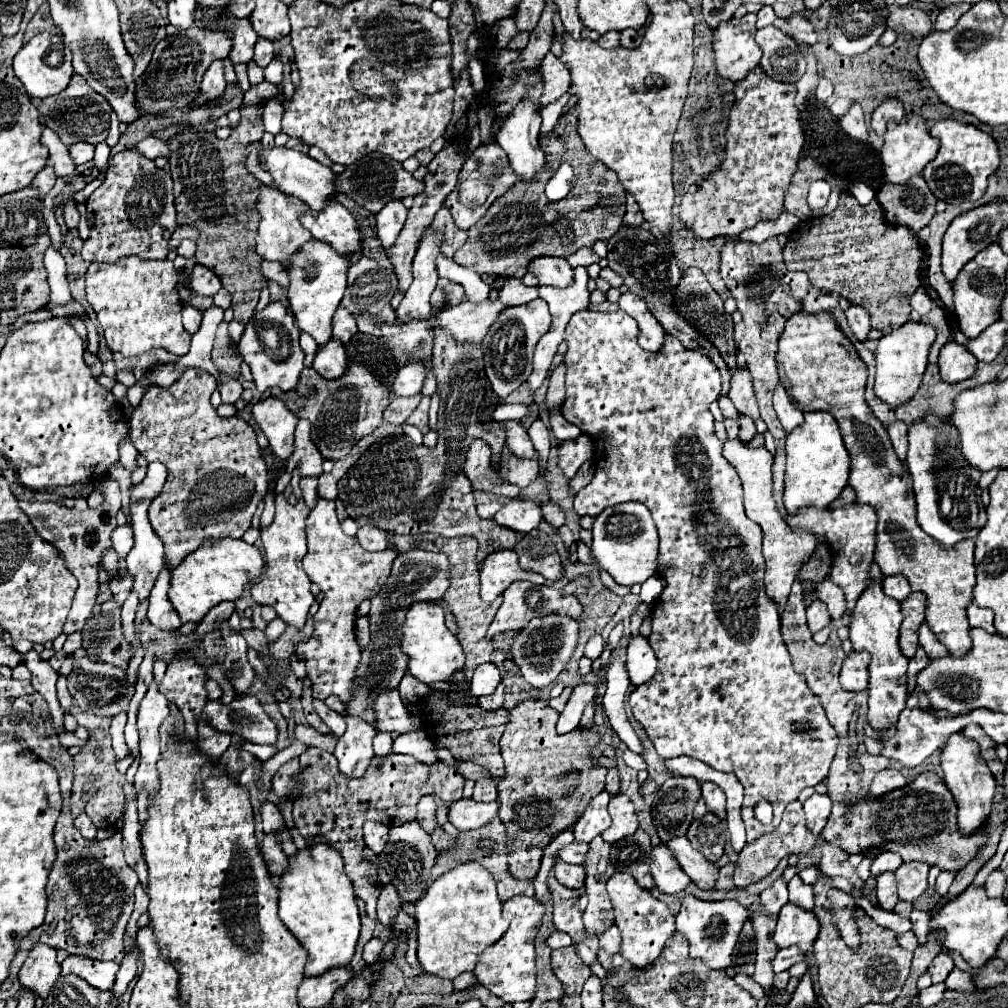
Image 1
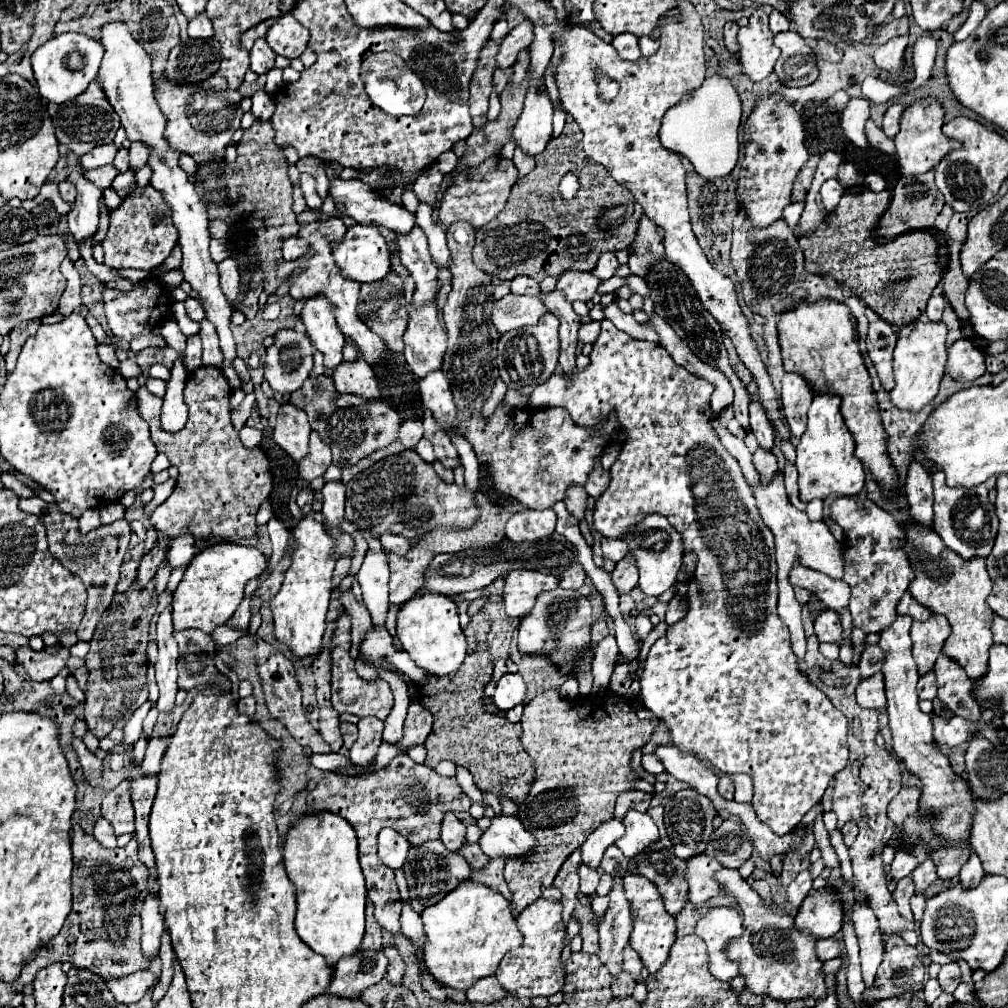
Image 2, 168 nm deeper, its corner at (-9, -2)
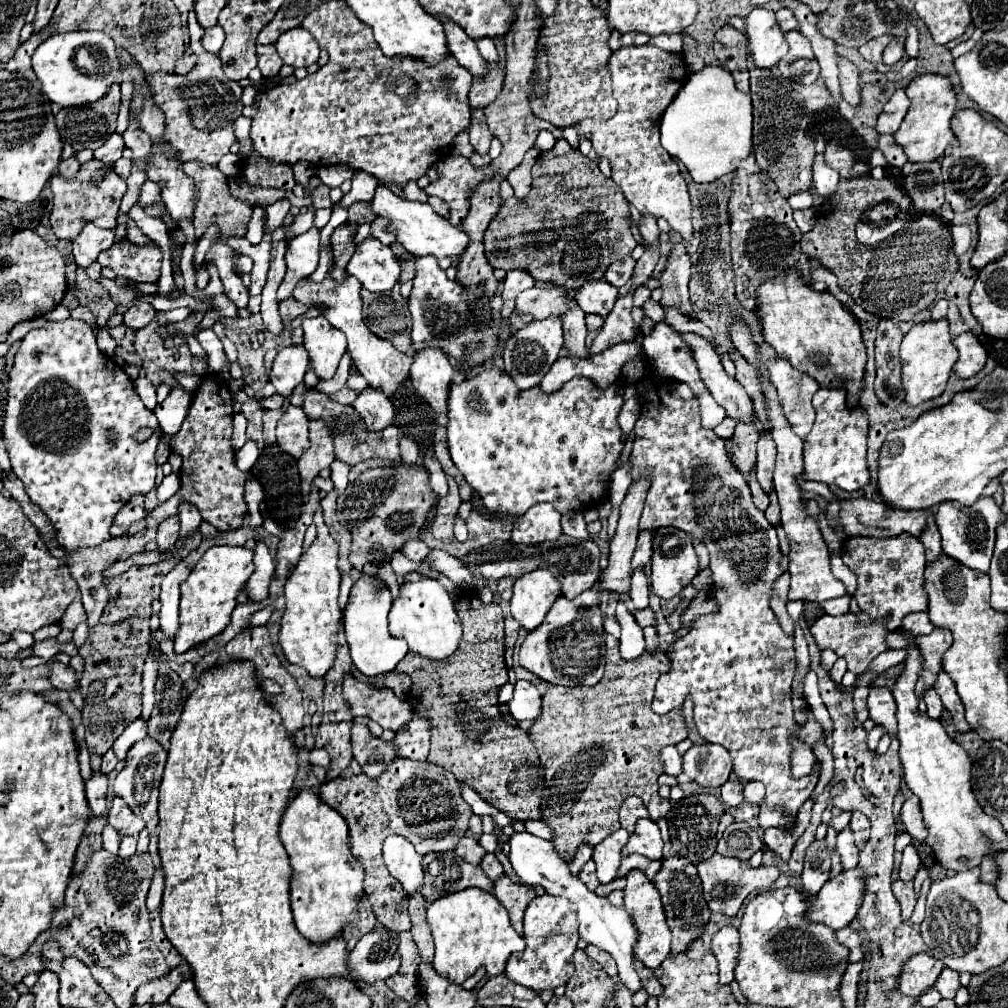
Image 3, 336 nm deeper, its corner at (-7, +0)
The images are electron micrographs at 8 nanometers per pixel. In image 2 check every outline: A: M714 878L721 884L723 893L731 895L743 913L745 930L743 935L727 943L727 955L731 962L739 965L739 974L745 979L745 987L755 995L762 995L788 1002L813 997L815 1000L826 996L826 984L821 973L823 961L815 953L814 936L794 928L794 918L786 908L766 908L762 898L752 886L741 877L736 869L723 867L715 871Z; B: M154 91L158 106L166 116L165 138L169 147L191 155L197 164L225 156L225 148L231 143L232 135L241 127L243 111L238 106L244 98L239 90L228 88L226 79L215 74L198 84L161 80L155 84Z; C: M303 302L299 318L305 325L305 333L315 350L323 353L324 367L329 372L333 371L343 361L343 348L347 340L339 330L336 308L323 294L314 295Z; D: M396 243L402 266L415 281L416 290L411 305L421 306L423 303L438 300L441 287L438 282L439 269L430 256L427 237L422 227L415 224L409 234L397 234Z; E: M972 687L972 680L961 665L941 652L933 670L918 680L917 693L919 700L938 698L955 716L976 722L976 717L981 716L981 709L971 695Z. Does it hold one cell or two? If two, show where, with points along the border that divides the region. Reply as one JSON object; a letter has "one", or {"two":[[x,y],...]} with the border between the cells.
{"A":"one","B":"one","C":"one","D":"one","E":{"two":[[933,670],[936,679],[937,697]]}}

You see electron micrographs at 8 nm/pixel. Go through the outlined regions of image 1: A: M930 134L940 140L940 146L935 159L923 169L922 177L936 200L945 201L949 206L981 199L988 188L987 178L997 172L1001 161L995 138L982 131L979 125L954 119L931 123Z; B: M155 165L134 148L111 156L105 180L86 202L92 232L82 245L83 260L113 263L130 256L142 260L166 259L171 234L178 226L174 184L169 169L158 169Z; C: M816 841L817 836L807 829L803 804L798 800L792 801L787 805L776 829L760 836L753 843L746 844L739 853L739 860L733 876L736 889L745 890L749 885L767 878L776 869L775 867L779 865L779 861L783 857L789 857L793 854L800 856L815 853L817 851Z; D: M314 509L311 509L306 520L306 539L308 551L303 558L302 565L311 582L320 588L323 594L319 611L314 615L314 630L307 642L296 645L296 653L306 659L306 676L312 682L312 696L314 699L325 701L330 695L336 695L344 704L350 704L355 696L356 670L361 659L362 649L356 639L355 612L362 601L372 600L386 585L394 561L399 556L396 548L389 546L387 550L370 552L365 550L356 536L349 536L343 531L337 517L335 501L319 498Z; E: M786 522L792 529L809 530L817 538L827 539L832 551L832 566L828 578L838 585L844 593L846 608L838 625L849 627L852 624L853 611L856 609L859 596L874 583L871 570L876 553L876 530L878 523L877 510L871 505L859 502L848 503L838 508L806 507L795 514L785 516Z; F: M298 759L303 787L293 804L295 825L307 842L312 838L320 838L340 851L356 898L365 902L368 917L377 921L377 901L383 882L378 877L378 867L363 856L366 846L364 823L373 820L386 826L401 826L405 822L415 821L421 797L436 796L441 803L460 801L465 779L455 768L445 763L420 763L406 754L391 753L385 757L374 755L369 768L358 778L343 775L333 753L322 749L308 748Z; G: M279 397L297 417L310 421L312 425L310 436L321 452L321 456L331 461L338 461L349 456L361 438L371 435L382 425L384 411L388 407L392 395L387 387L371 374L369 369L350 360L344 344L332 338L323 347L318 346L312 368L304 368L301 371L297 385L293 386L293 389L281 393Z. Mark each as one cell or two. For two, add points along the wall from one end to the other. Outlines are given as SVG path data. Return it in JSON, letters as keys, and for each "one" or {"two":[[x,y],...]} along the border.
{"A":"one","B":"one","C":"one","D":"one","E":"one","F":"one","G":{"two":[[351,361],[345,372],[336,379],[325,379],[314,368],[311,368]]}}

